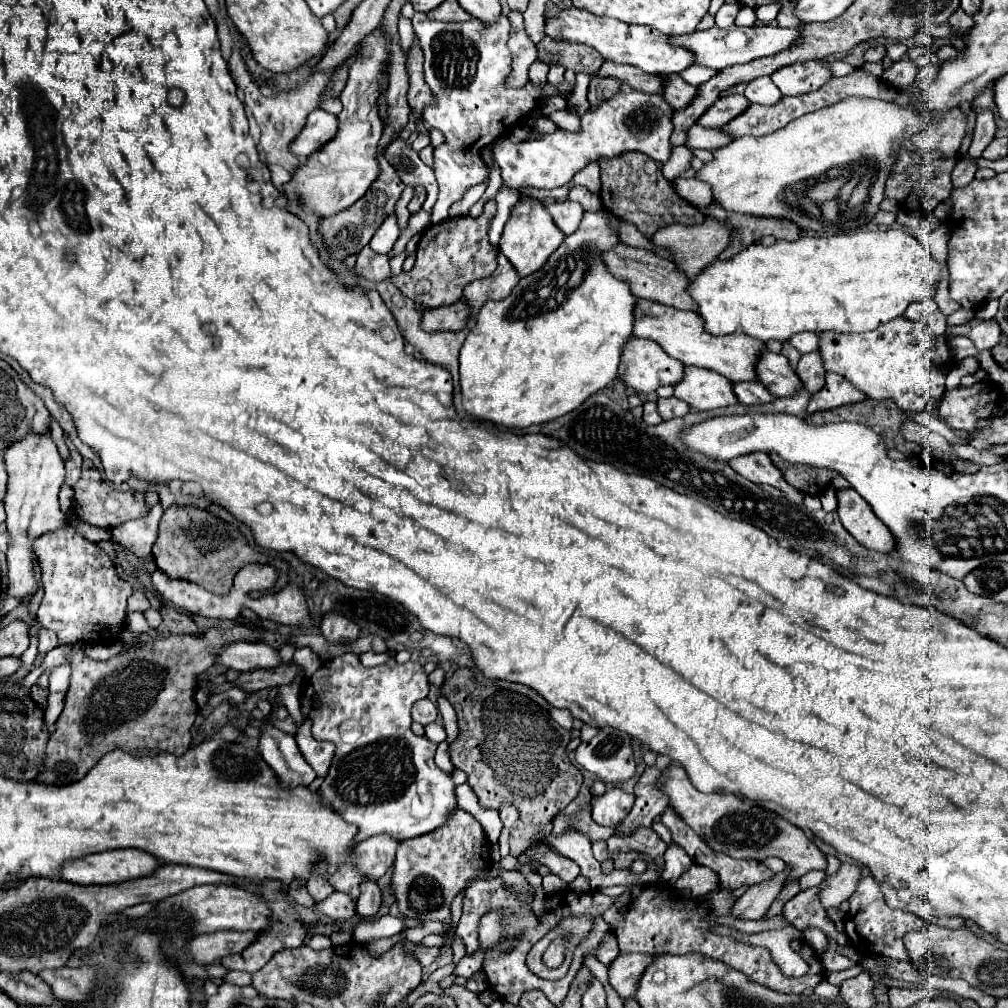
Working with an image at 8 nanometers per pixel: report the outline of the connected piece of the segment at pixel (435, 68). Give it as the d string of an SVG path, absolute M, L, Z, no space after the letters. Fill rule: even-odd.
M415 12L413 16L413 30L421 40L425 54L425 82L437 98L435 106L425 108L423 118L425 122L429 122L429 126L439 128L445 136L445 144L435 148L433 170L439 182L439 200L433 206L433 224L439 224L447 218L449 206L459 200L469 186L479 184L487 178L487 168L479 156L479 150L485 144L509 134L517 120L529 110L537 108L543 98L553 94L569 96L573 90L573 84L563 80L557 88L547 84L543 92L539 92L533 84L527 84L523 90L515 90L515 94L505 94L503 80L511 72L511 54L505 44L509 38L509 28L511 24L505 16L499 16L499 20L489 26L479 20L433 22L423 12ZM471 46L477 52L477 72L473 78Z

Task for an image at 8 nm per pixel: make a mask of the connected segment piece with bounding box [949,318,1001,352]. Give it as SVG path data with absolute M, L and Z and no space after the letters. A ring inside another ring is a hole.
M973 318L967 324L949 330L949 334L965 334L967 338L973 340L973 344L977 346L979 352L981 350L991 350L1001 340L1001 328L993 318L989 318L989 320Z

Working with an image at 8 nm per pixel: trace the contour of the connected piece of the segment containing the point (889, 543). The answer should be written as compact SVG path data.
M853 488L837 490L837 514L845 530L863 546L869 546L871 550L881 550L885 554L895 548L891 532Z

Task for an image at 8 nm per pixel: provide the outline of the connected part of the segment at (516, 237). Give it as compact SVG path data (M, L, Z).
M521 198L521 202L513 208L513 214L509 216L509 222L505 224L505 230L503 230L503 236L499 242L499 250L515 266L517 274L521 278L525 278L543 268L547 258L561 246L563 238L565 236L561 234L561 230L557 230L555 222L549 218L543 204L533 202L531 198Z

